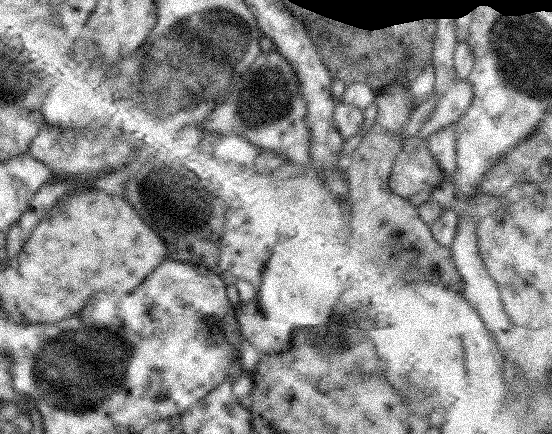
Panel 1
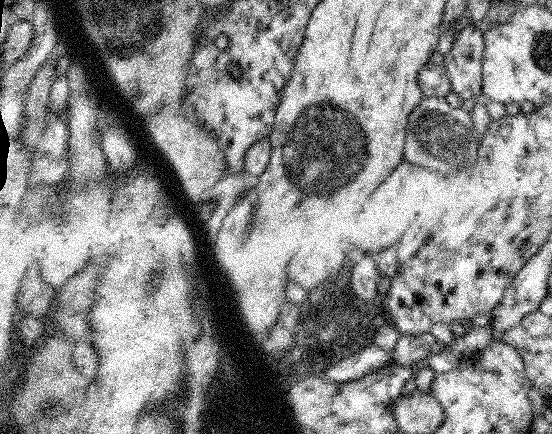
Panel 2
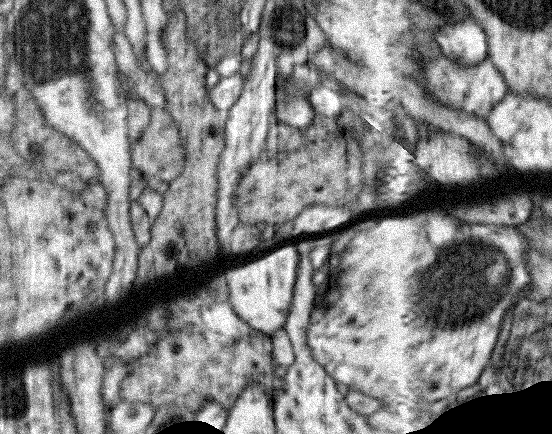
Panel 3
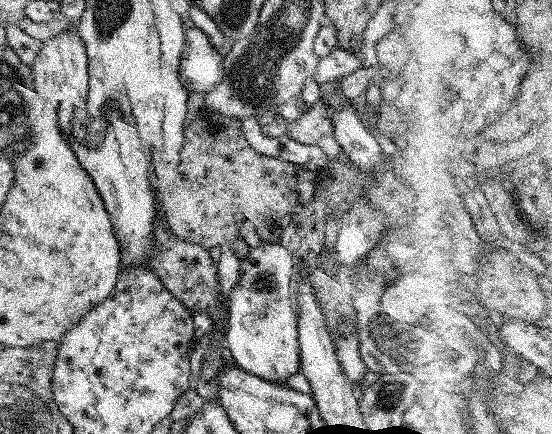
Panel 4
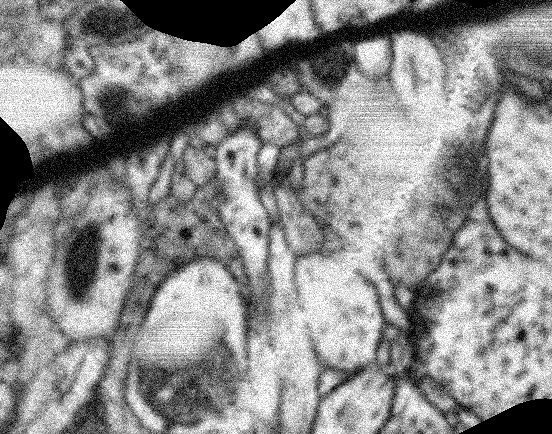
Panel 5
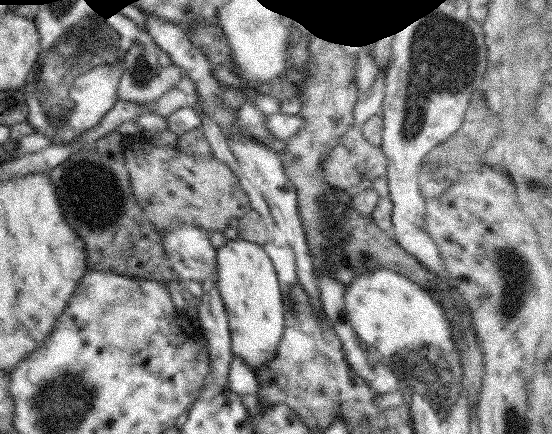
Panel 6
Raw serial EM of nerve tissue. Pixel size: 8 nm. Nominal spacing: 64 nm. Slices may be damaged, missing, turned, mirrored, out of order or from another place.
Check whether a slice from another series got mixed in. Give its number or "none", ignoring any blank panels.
2

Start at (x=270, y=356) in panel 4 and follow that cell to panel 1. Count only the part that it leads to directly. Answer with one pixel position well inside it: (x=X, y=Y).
(x=296, y=290)

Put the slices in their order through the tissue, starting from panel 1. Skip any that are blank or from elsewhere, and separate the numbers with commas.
1, 3, 6, 5, 4

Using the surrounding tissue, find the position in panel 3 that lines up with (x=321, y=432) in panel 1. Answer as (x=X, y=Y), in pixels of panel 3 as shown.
(x=224, y=387)

